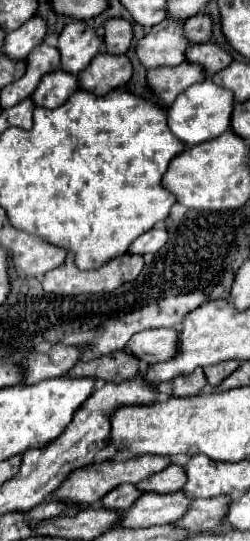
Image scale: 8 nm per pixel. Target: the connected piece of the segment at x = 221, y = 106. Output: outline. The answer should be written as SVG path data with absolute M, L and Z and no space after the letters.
M205 79L203 83L191 85L189 91L177 95L173 105L167 109L167 125L179 141L183 141L187 147L193 147L225 133L229 129L231 111L233 111L233 97L229 95L229 91Z

